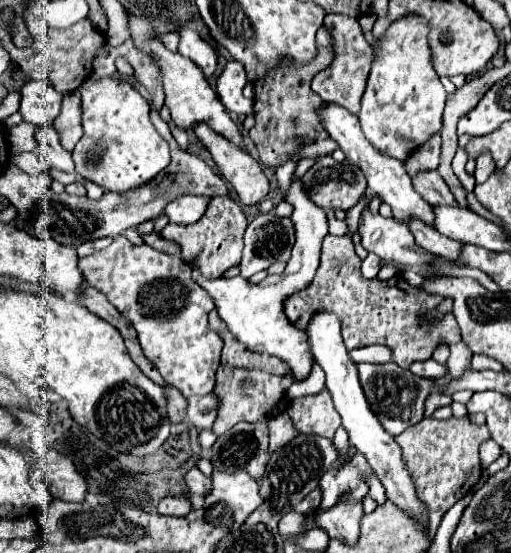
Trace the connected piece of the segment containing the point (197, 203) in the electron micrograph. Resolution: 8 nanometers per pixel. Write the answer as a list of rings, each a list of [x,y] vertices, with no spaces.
[[[181,196],[165,208],[165,216],[171,224],[193,224],[203,216],[207,202],[205,196]]]

